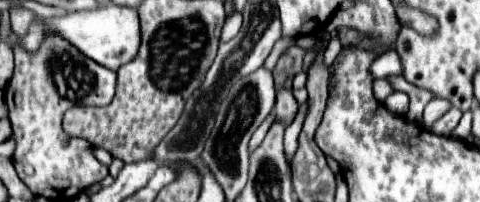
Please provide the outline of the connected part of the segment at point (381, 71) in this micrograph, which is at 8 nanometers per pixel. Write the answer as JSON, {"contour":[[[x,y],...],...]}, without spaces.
{"contour":[[[386,50],[374,64],[372,64],[372,74],[376,78],[386,78],[386,76],[398,76],[402,74],[402,62],[398,58],[396,50]]]}

